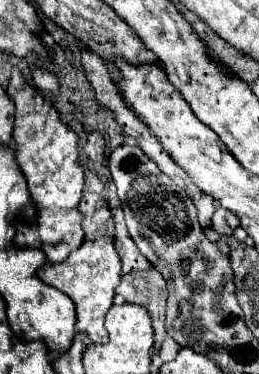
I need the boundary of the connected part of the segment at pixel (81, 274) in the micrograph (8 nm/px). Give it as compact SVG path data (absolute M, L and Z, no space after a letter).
M86 193L78 205L82 213L82 227L84 227L84 243L78 251L74 251L64 263L52 265L46 263L38 269L38 277L46 283L56 287L58 291L66 293L78 311L78 331L86 333L92 343L106 343L108 331L104 329L104 315L108 313L114 297L114 289L120 283L120 257L114 251L114 221L108 211L108 205L102 197L94 193Z

